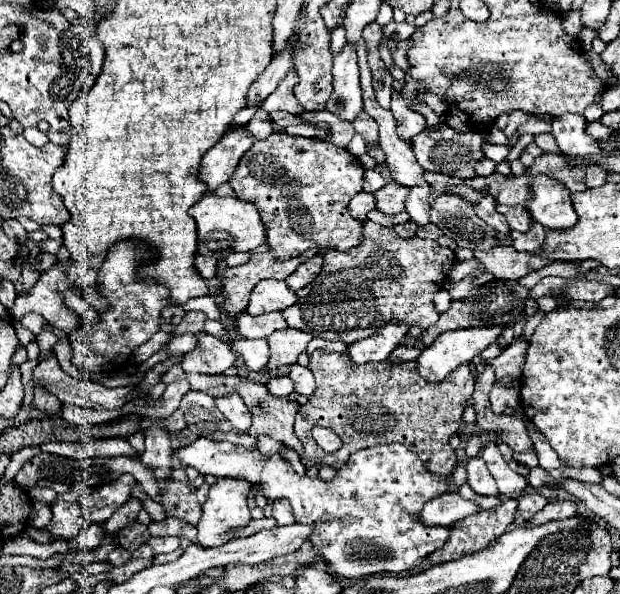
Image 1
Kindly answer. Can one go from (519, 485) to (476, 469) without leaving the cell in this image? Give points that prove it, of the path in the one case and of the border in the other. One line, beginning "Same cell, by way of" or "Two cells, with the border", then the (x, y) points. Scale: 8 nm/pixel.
Two cells, with the border (480, 456), (485, 460), (485, 463), (487, 464), (487, 467), (489, 468), (491, 475), (493, 475), (494, 480), (497, 482), (499, 495)

